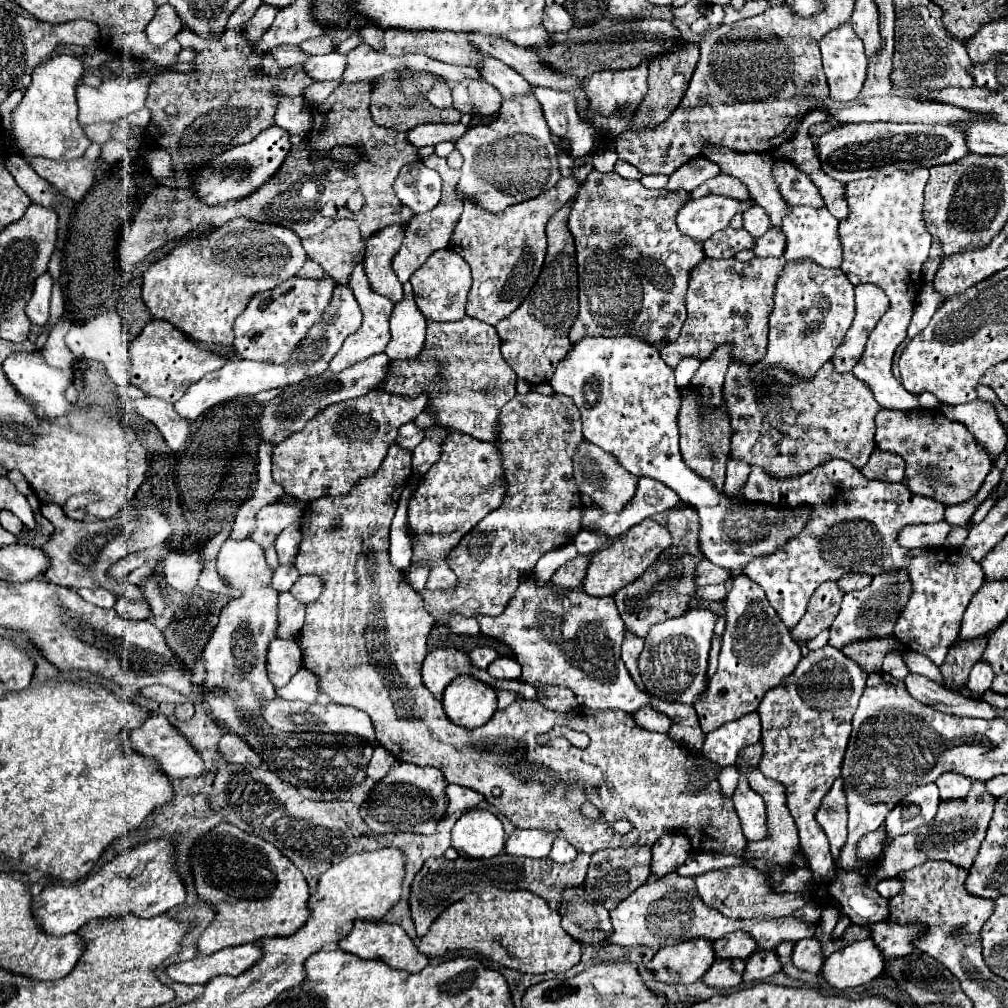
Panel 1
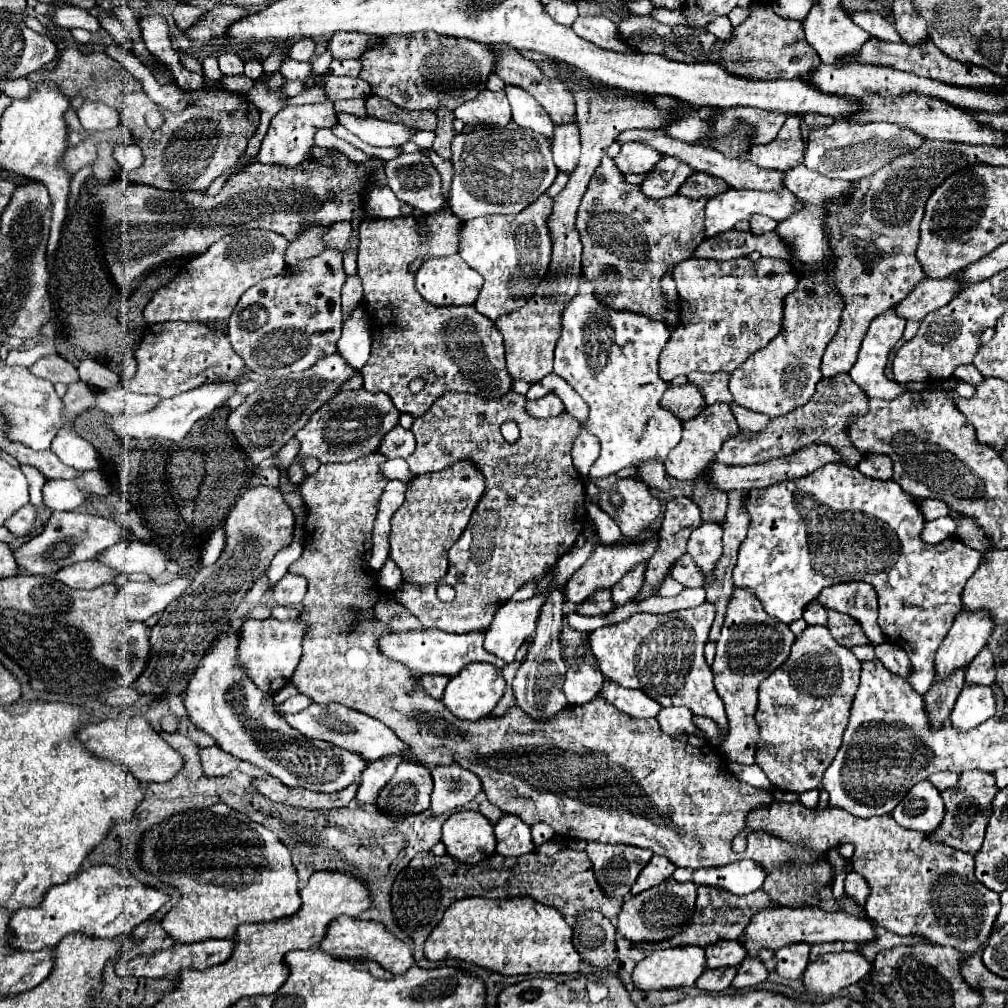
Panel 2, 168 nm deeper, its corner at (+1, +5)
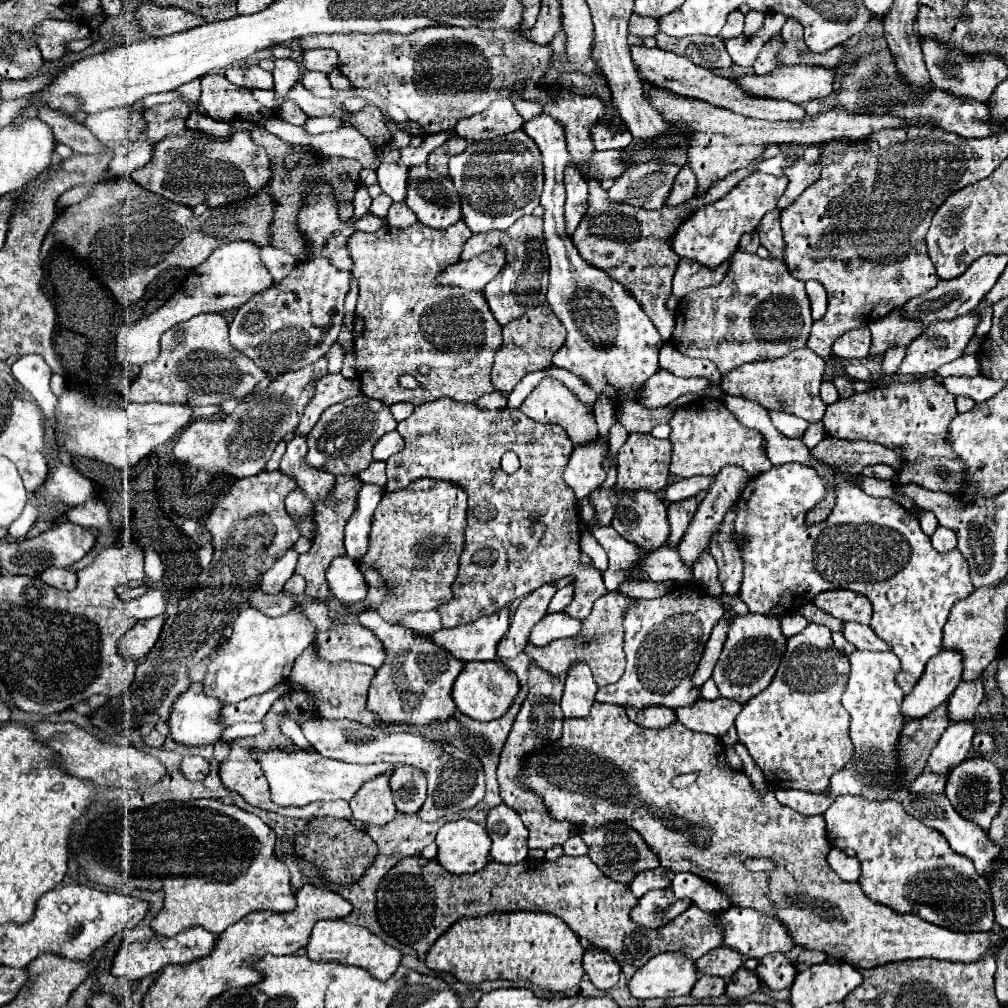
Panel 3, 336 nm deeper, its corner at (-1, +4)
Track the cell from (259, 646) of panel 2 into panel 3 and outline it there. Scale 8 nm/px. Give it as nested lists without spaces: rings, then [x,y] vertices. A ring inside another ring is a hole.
[[[252,607],[244,609],[232,627],[230,639],[210,655],[210,665],[202,681],[204,693],[222,703],[240,703],[248,697],[270,691],[290,675],[296,657],[312,643],[314,633],[314,627],[298,609],[276,619]]]

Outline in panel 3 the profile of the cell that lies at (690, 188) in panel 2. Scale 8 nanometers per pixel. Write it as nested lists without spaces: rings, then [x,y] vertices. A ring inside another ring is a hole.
[[[684,165],[676,175],[672,191],[670,191],[664,205],[682,205],[688,199],[692,199],[694,193],[696,193],[696,177],[694,177],[692,169],[688,165]]]

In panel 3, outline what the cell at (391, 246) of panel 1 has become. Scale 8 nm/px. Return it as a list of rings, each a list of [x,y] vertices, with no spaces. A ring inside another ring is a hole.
[[[462,221],[462,223],[456,223],[444,231],[436,231],[432,227],[422,227],[422,223],[414,223],[412,227],[406,227],[406,229],[394,229],[390,225],[382,227],[380,231],[376,233],[354,233],[346,247],[354,259],[354,269],[352,269],[352,277],[358,279],[358,303],[356,303],[356,321],[354,321],[354,351],[356,351],[356,371],[360,375],[360,383],[362,383],[362,393],[370,399],[378,399],[382,401],[384,405],[392,405],[392,403],[398,403],[398,401],[408,401],[412,405],[420,405],[420,403],[428,403],[432,399],[440,399],[440,397],[450,397],[450,399],[456,399],[456,401],[462,401],[462,403],[472,403],[476,401],[480,395],[484,393],[492,393],[494,391],[494,385],[490,381],[490,371],[492,371],[492,363],[494,363],[494,353],[498,351],[498,347],[502,345],[502,327],[496,323],[486,299],[484,299],[484,293],[482,291],[460,291],[460,287],[440,287],[440,283],[436,283],[436,275],[440,275],[440,271],[444,271],[444,267],[452,265],[452,263],[458,263],[460,261],[460,251],[464,247],[464,243],[472,237],[472,231],[468,231],[468,225]],[[418,365],[428,365],[430,367],[430,373],[428,375],[418,375]],[[408,373],[412,375],[420,387],[416,389],[406,389],[400,385],[400,377]]]

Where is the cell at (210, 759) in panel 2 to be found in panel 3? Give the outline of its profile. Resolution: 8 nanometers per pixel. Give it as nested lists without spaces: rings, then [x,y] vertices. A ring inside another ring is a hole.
[[[188,755],[180,763],[180,773],[190,781],[202,781],[208,773],[208,761],[200,755]]]

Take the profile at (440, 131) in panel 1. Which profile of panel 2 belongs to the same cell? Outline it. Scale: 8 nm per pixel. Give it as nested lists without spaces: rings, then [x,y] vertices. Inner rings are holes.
[[[338,114],[338,122],[370,146],[402,146],[418,134],[416,128],[400,122],[384,122],[376,118],[356,118],[350,114]]]

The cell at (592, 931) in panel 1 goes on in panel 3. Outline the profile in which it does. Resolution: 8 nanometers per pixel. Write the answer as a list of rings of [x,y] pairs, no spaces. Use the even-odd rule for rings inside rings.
[[[588,947],[584,955],[584,971],[590,977],[590,981],[596,985],[596,989],[608,991],[618,983],[620,965],[606,951]]]

